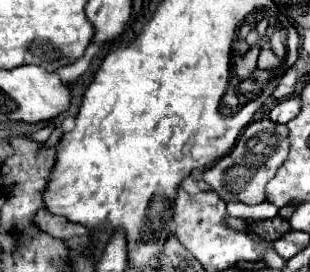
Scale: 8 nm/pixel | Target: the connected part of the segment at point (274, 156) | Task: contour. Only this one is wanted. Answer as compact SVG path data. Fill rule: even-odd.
M261 118L251 122L241 138L235 142L235 148L229 156L221 158L215 166L205 170L203 180L211 186L213 192L225 202L243 202L243 204L263 204L267 200L267 184L275 176L275 172L285 164L289 156L289 128L285 124L277 124L269 118Z

